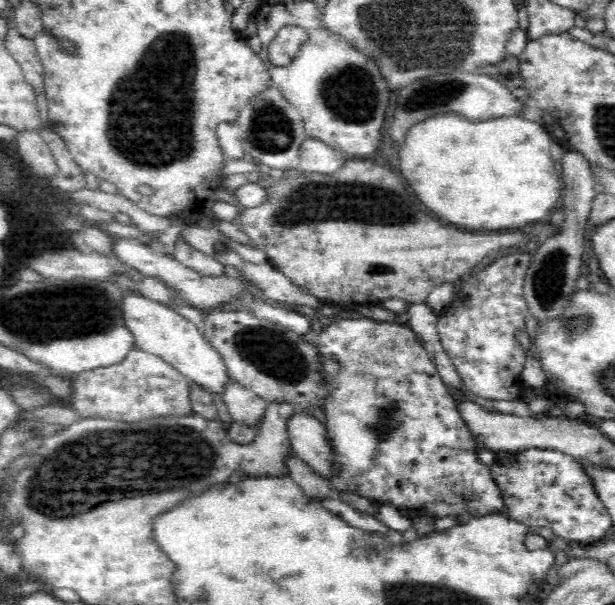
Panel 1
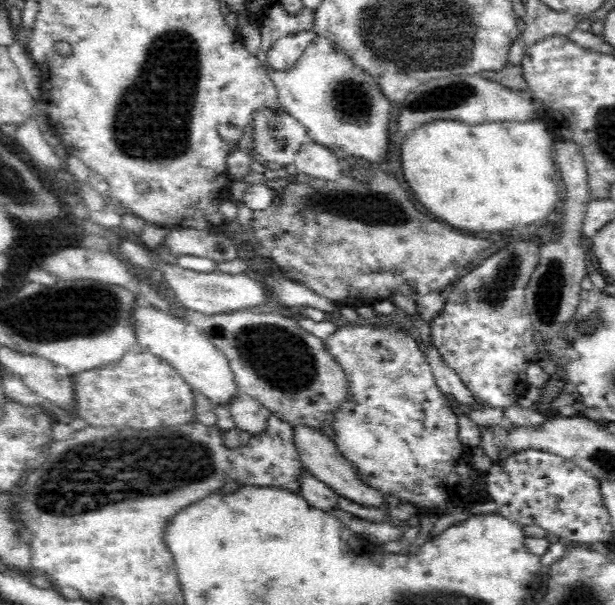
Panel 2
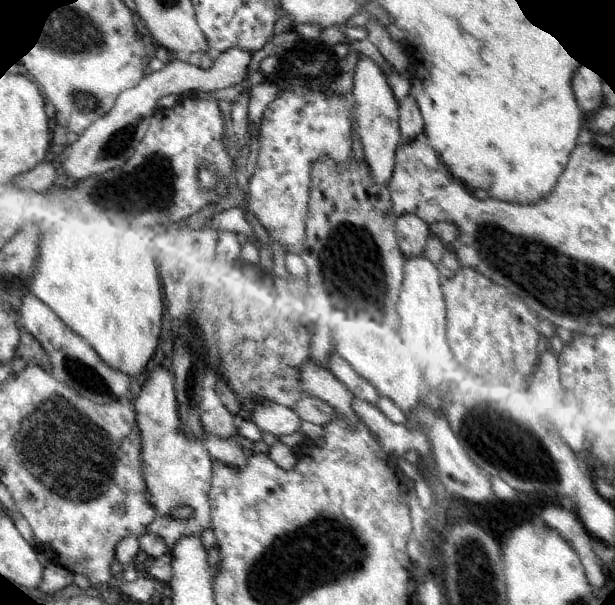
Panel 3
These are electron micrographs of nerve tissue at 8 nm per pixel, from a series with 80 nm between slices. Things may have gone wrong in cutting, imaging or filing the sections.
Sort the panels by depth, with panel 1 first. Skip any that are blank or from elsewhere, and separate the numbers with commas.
1, 2, 3

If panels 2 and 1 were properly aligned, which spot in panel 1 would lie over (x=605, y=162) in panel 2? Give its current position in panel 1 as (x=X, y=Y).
(x=605, y=162)

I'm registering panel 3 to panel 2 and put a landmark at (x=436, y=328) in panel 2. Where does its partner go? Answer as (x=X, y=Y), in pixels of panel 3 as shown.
(x=218, y=194)

